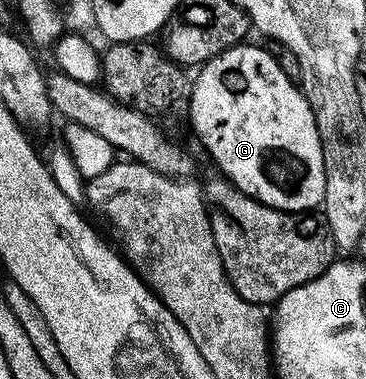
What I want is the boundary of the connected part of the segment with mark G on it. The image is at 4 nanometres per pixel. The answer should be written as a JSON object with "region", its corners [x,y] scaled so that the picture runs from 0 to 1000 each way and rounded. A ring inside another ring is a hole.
{"region":[[[656,119],[628,124],[615,140],[582,150],[541,179],[544,201],[527,208],[516,230],[516,264],[522,261],[522,335],[544,354],[560,396],[577,406],[577,420],[601,441],[607,459],[628,472],[653,501],[667,504],[680,520],[713,530],[738,546],[754,546],[770,557],[850,557],[869,549],[888,520],[888,435],[877,404],[877,372],[866,351],[866,319],[855,309],[855,288],[844,266],[828,253],[825,237],[790,203],[770,190],[768,174],[738,145],[732,127],[675,124]]]}

